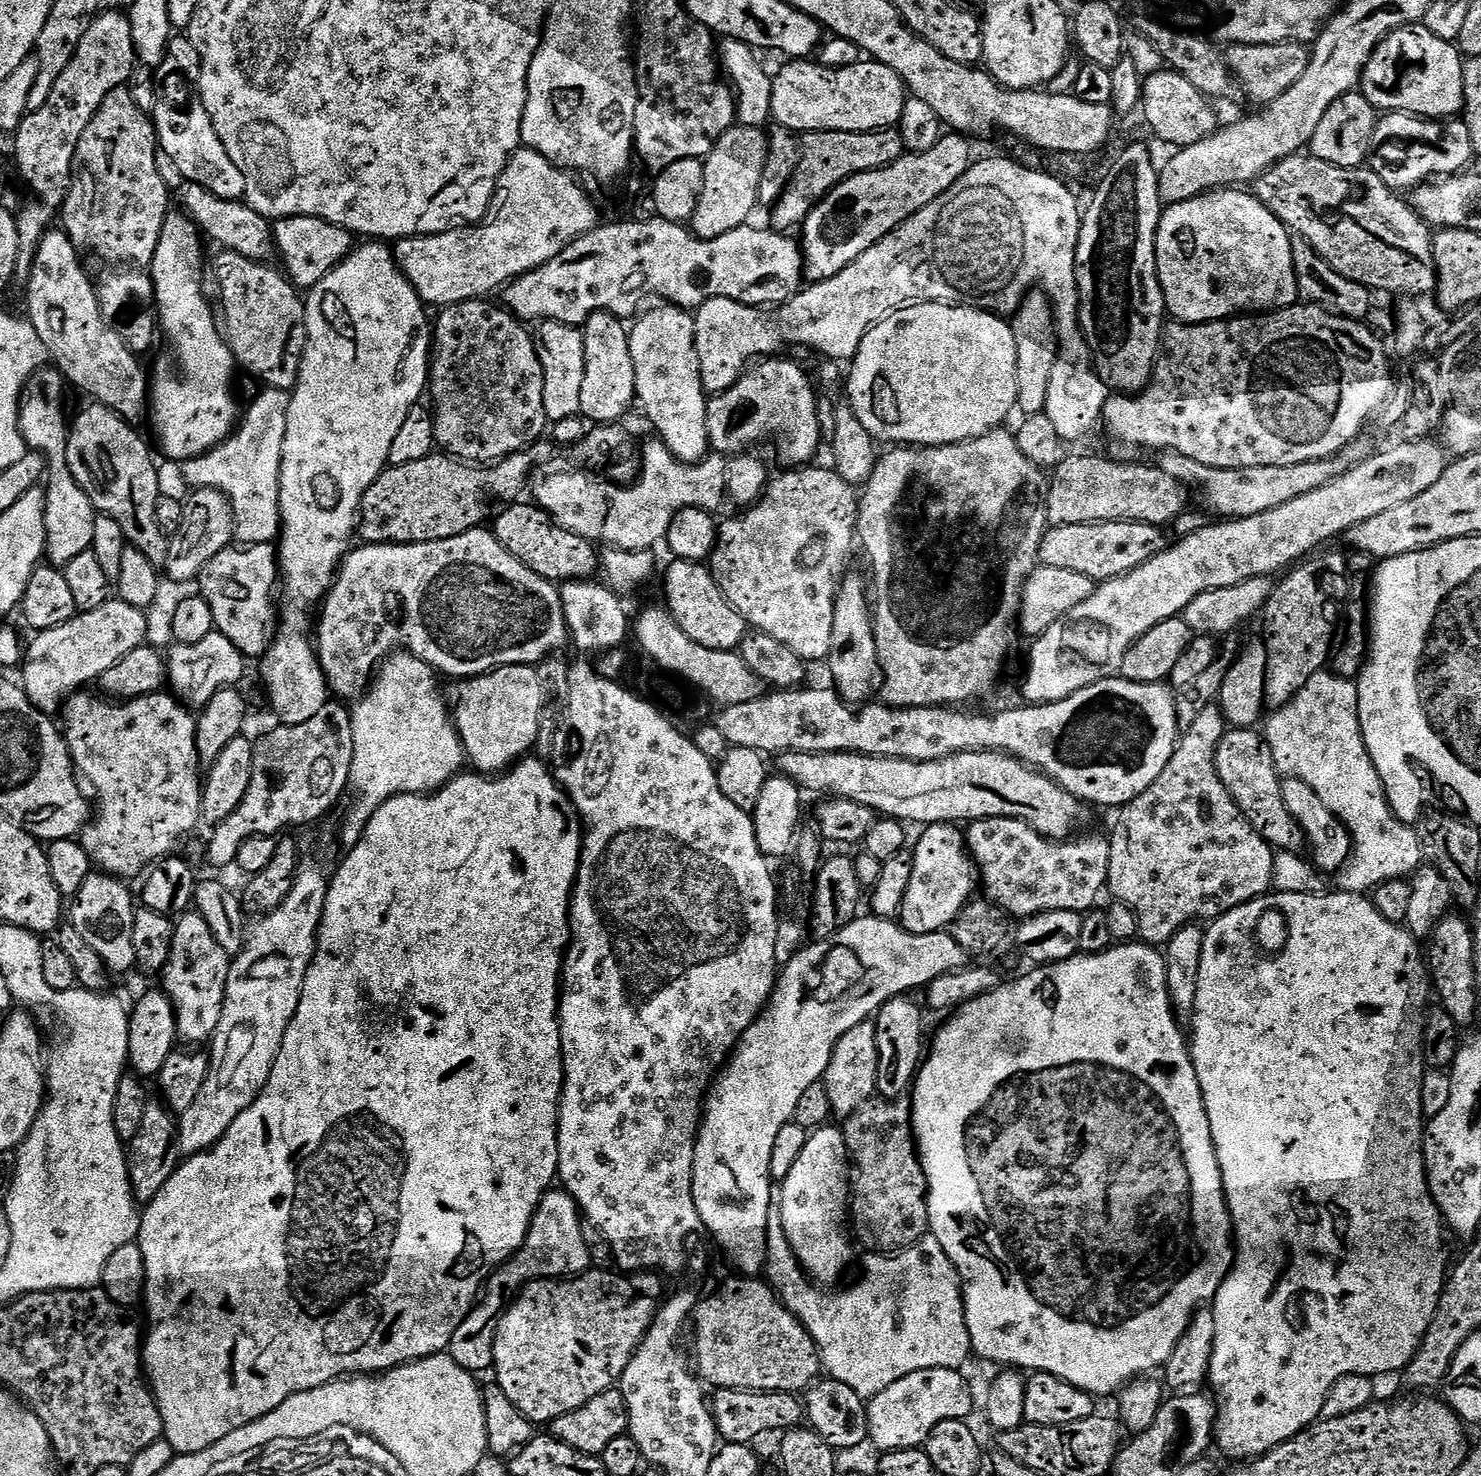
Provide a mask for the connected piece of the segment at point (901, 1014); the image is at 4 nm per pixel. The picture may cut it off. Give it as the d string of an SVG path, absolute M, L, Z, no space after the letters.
M901 994L898 996L892 997L891 1000L888 1000L884 1005L881 1006L876 1013L874 1013L874 1023L876 1025L876 1042L878 1044L878 1074L876 1075L876 1092L879 1093L881 1097L884 1098L900 1098L913 1087L914 1081L918 1075L918 1069L922 1064L922 1052L920 1056L920 1008L911 1000L912 996L908 994Z

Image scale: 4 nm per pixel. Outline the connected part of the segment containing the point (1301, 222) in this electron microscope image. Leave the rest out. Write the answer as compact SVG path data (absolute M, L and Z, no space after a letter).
M1297 154L1295 156L1287 156L1286 159L1280 160L1276 165L1274 165L1273 168L1268 168L1264 171L1264 173L1261 176L1256 177L1254 181L1254 194L1259 198L1267 208L1271 212L1273 212L1278 219L1280 219L1285 228L1291 230L1299 239L1305 240L1313 248L1313 250L1316 251L1317 254L1323 258L1326 263L1331 266L1334 270L1338 270L1338 274L1342 274L1346 278L1350 278L1354 282L1358 282L1363 288L1367 288L1369 290L1375 290L1377 293L1380 292L1404 292L1400 294L1407 294L1409 297L1412 298L1420 298L1420 295L1423 294L1423 292L1428 292L1428 294L1435 293L1436 290L1436 267L1434 266L1434 254L1432 253L1432 232L1430 231L1429 225L1424 223L1424 219L1422 219L1417 212L1414 211L1414 209L1411 206L1411 203L1407 199L1404 200L1402 197L1403 195L1397 194L1393 189L1390 189L1386 186L1386 182L1382 182L1382 178L1378 178L1378 174L1374 174L1367 168L1367 166L1361 166L1359 168L1343 168L1342 166L1330 166L1330 162L1322 162L1318 158L1314 158L1311 156L1311 154Z

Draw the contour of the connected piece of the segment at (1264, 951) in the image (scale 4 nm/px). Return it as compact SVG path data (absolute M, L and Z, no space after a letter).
M1272 890L1254 900L1247 900L1245 904L1240 904L1237 908L1232 908L1221 916L1217 916L1203 929L1204 941L1202 942L1202 952L1196 974L1196 1005L1190 1016L1192 1032L1196 1037L1191 1037L1190 1051L1192 1053L1192 1065L1196 1071L1198 1086L1202 1090L1202 1098L1210 1122L1212 1145L1216 1148L1218 1166L1222 1174L1224 1200L1228 1204L1228 1215L1232 1217L1232 1235L1234 1237L1232 1269L1228 1271L1227 1278L1216 1291L1216 1299L1210 1304L1210 1315L1214 1322L1214 1346L1212 1357L1208 1362L1208 1375L1206 1377L1207 1383L1212 1383L1213 1390L1211 1389L1211 1391L1214 1393L1216 1404L1214 1440L1223 1455L1228 1458L1230 1456L1240 1456L1236 1458L1262 1456L1272 1448L1278 1447L1282 1442L1286 1442L1305 1431L1309 1424L1315 1424L1317 1420L1321 1419L1328 1392L1339 1376L1376 1378L1379 1372L1403 1373L1407 1369L1408 1363L1412 1361L1413 1354L1420 1349L1422 1338L1436 1313L1440 1295L1444 1293L1444 1282L1450 1271L1450 1260L1448 1264L1448 1256L1444 1253L1447 1252L1446 1245L1442 1242L1441 1237L1445 1225L1442 1223L1438 1206L1428 1189L1428 1174L1424 1170L1424 1158L1418 1151L1422 1133L1426 1128L1426 1117L1422 1110L1422 1078L1426 1069L1420 1049L1422 1030L1424 1029L1424 1014L1426 1005L1429 1003L1429 1001L1427 1002L1428 992L1430 996L1430 973L1426 967L1426 960L1422 955L1422 948L1417 938L1412 936L1406 927L1382 918L1382 914L1378 914L1378 910L1367 895L1359 892L1331 891L1316 896L1317 893L1312 890L1308 893L1282 893Z

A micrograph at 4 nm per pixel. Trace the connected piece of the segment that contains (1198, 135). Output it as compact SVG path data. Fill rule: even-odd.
M1161 70L1144 77L1144 94L1142 97L1142 113L1148 128L1164 144L1173 144L1179 150L1186 146L1194 146L1194 142L1202 142L1202 138L1211 136L1218 127L1216 116L1212 113L1213 105L1186 78L1171 70Z

